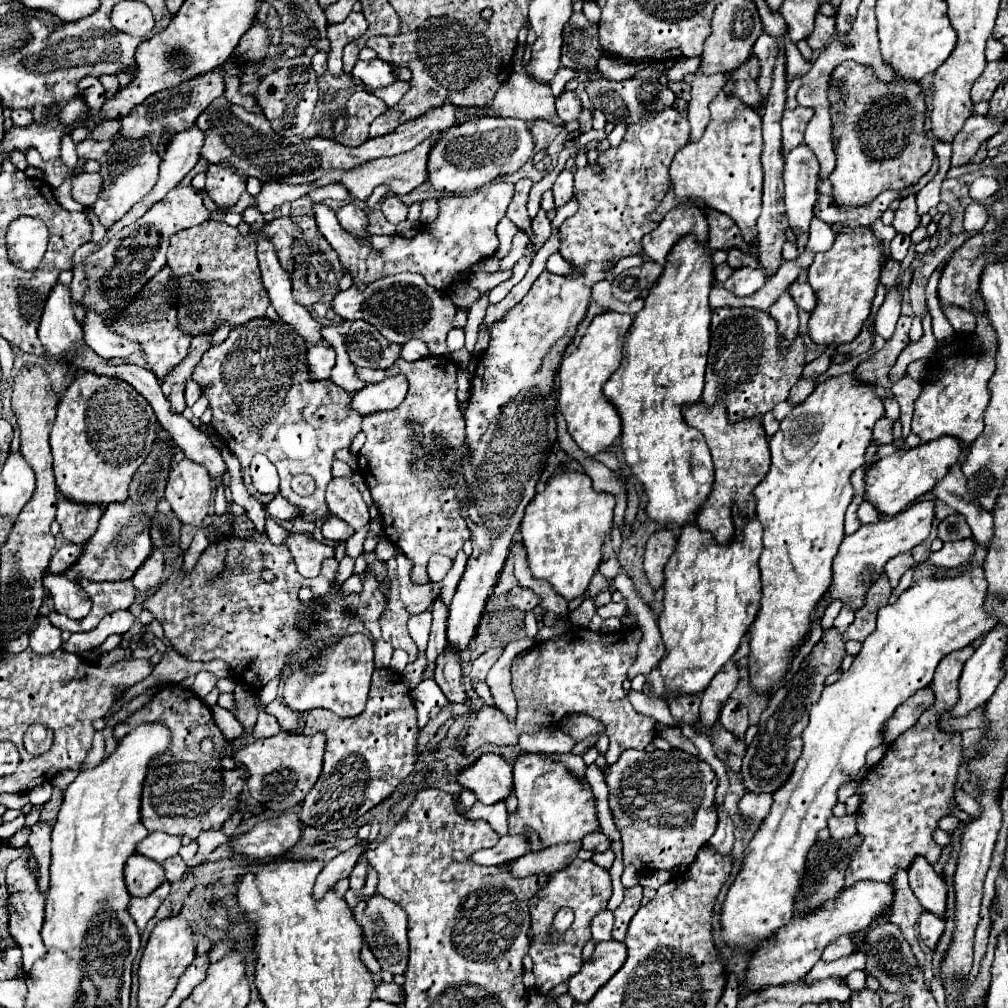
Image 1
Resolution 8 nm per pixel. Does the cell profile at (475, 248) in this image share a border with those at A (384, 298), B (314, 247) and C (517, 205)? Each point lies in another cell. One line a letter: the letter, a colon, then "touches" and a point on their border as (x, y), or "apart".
A: touches (400, 273)
B: touches (327, 240)
C: touches (510, 201)

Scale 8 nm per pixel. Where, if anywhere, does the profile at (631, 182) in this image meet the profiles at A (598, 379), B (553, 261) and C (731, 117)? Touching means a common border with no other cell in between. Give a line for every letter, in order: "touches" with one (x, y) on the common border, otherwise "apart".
A: touches (558, 392)
B: touches (563, 259)
C: touches (671, 162)

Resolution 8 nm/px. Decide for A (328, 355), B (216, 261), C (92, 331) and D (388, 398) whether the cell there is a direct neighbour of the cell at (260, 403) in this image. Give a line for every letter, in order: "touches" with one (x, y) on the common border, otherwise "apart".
A: touches (308, 369)
B: touches (247, 320)
C: apart
D: touches (354, 410)

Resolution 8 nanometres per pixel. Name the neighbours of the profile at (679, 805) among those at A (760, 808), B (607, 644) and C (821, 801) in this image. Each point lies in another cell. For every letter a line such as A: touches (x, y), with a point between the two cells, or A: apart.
A: apart
B: touches (624, 751)
C: apart

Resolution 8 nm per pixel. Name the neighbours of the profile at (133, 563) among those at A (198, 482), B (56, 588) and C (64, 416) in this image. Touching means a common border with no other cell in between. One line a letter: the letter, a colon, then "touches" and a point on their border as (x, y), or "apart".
A: touches (166, 483)
B: touches (69, 578)
C: touches (132, 477)

